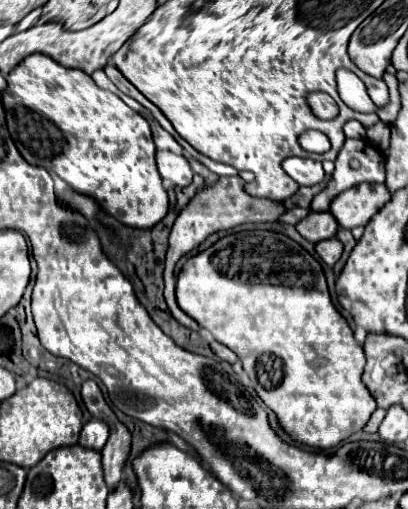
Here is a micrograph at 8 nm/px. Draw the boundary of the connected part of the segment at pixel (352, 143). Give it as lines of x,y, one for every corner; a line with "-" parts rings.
346,139
328,187
312,199
310,211
328,211
332,197
358,183
384,183
384,157
364,139

